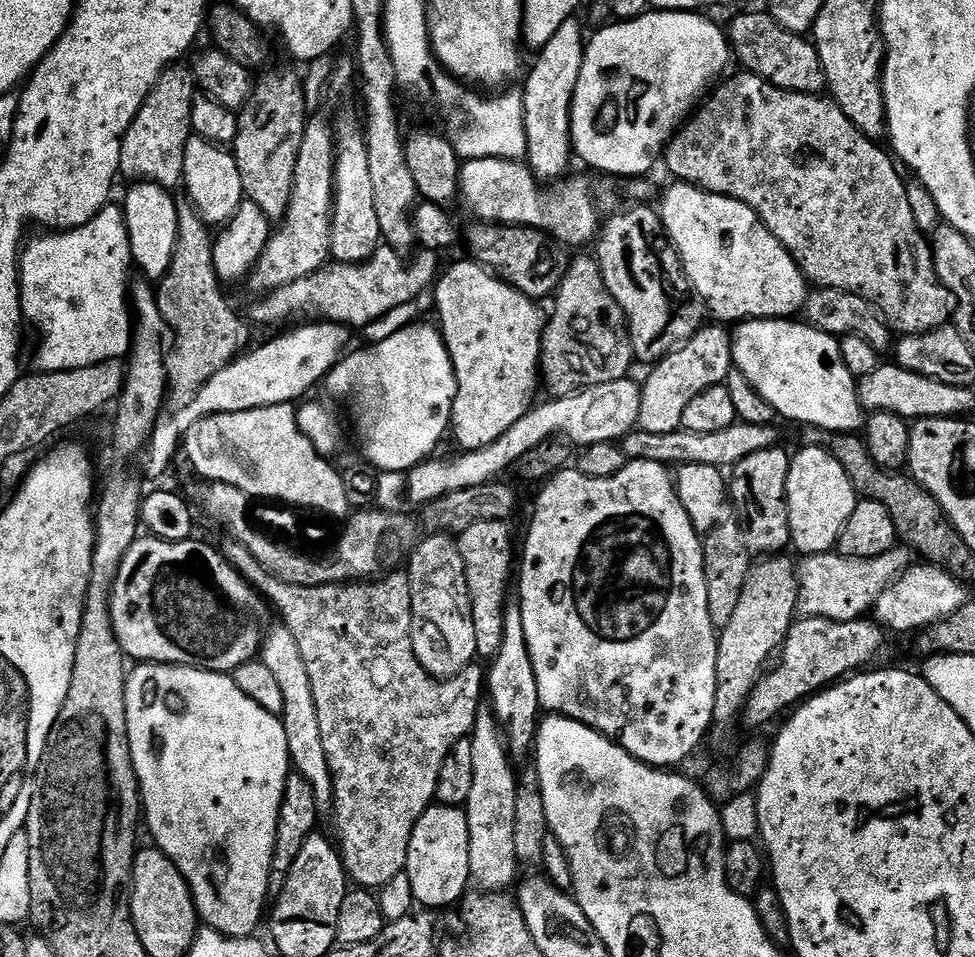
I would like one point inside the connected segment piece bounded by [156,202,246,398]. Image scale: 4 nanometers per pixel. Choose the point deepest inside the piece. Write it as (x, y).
(196, 314)

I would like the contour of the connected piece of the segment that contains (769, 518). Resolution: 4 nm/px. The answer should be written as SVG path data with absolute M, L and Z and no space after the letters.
M777 446L758 450L750 458L742 458L730 472L730 504L736 507L735 523L740 525L746 550L753 557L768 558L783 553L792 543L788 521L786 482L792 465L789 453Z

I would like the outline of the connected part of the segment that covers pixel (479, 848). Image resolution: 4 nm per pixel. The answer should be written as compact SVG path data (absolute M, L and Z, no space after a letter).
M482 708L476 715L469 740L473 751L473 787L464 809L470 831L471 881L481 891L504 892L511 885L513 887L518 878L520 858L514 850L518 780L515 771L512 772L511 759L499 724L489 709Z

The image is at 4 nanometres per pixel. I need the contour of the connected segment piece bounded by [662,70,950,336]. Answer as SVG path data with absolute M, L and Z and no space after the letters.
M740 70L737 73L737 76L730 77L728 81L725 79L719 85L721 88L717 87L693 111L676 135L668 141L668 147L662 160L663 163L668 163L669 170L676 175L673 177L685 184L692 184L695 188L702 189L703 192L729 196L731 200L741 200L746 206L750 206L750 210L754 210L754 214L758 214L760 221L768 227L770 234L774 234L774 238L778 238L778 242L782 242L782 246L794 258L794 262L804 273L805 280L820 288L837 288L839 292L849 292L860 296L872 305L893 333L900 336L913 336L945 327L950 320L950 297L948 291L940 284L936 267L932 261L929 241L925 233L921 232L920 227L914 222L914 210L910 210L908 201L908 184L896 173L897 165L893 157L887 151L884 153L877 141L863 136L854 126L854 122L850 122L850 118L842 114L836 101L827 95L811 96L805 92L788 92L785 88L774 86L752 72Z

